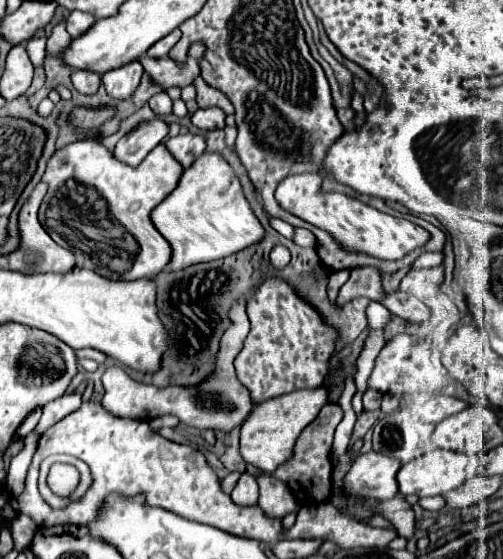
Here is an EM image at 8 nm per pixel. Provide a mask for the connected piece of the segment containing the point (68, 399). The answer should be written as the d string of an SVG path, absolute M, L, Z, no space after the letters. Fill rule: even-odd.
M67 394L67 396L61 396L61 398L45 404L41 420L39 420L39 424L37 424L35 430L39 434L43 434L47 428L51 428L53 424L57 424L61 418L65 418L67 414L71 414L79 406L81 406L81 396L79 394Z

